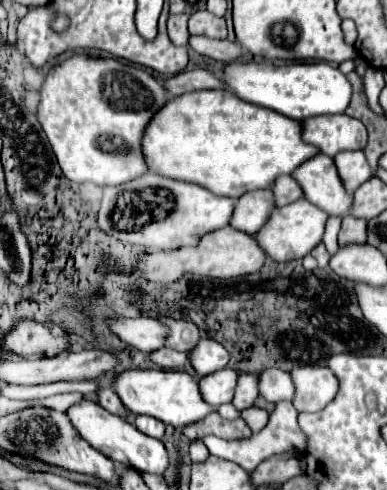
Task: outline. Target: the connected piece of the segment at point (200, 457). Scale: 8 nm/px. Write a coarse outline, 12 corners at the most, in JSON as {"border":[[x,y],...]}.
{"border":[[202,441],[190,443],[192,463],[206,461],[210,457]]}

